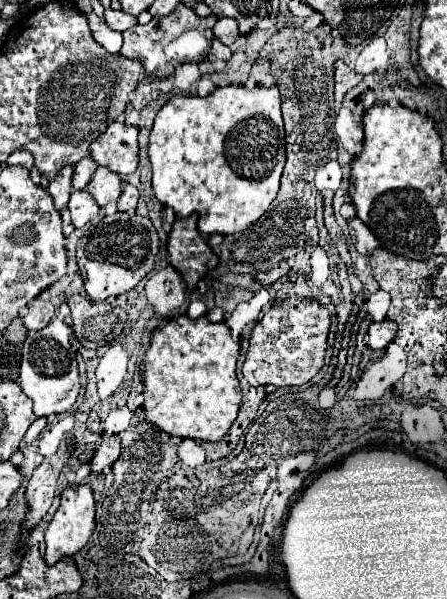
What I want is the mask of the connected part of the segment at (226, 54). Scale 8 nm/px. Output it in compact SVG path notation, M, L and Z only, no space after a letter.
M214 37L214 41L212 41L212 47L210 47L210 53L206 55L208 57L208 61L228 61L230 57L232 57L232 51L222 43L222 41L218 41L216 37Z

